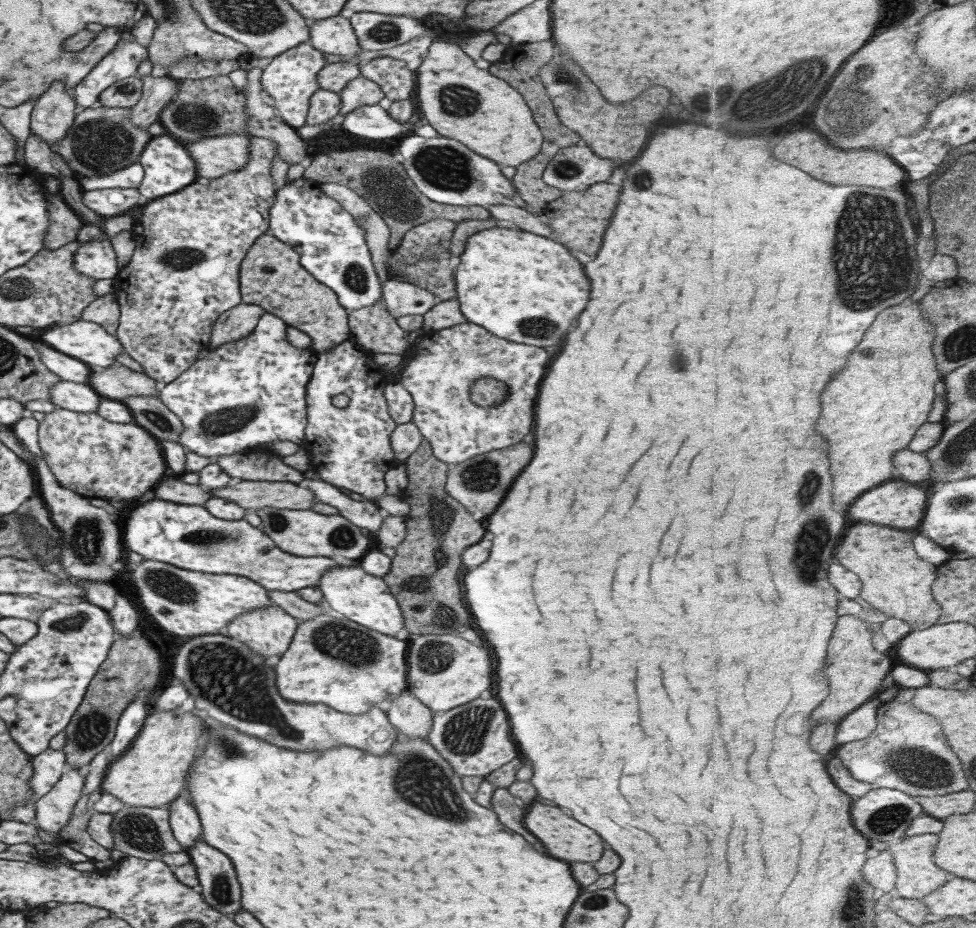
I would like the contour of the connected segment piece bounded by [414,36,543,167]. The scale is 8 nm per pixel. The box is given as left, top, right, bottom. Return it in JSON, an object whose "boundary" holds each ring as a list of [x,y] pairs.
{"boundary":[[[440,36],[434,39],[416,72],[416,109],[436,129],[440,137],[454,138],[469,150],[500,166],[517,167],[541,151],[543,135],[524,98],[504,80],[490,74],[488,68],[491,65],[491,62],[482,57],[474,62],[460,49],[454,37]]]}

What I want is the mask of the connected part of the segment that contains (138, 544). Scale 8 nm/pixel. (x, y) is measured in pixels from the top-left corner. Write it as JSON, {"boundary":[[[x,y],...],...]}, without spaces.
{"boundary":[[[153,499],[145,503],[136,504],[124,514],[126,526],[122,524],[122,542],[126,551],[132,551],[144,557],[146,561],[164,562],[180,569],[197,571],[208,574],[236,574],[256,582],[264,589],[280,592],[295,592],[300,589],[318,586],[324,573],[350,566],[351,562],[341,561],[321,556],[304,558],[280,550],[275,542],[265,534],[260,527],[254,527],[245,519],[222,520],[208,512],[208,509],[198,505],[184,505],[168,502],[162,499]]]}

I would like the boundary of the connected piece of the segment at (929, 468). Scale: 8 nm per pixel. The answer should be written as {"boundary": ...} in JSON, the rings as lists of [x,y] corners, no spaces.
{"boundary":[[[908,448],[896,454],[896,478],[916,484],[928,484],[933,474],[933,462],[929,455]]]}

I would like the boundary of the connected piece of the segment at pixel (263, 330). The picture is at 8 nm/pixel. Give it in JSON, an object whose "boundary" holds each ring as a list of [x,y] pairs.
{"boundary":[[[264,313],[258,321],[255,329],[244,338],[227,342],[224,346],[218,346],[214,350],[209,350],[210,353],[202,359],[195,361],[188,370],[185,370],[168,384],[161,385],[160,400],[183,422],[183,431],[180,433],[179,443],[188,451],[196,452],[200,456],[205,456],[216,460],[216,458],[224,455],[233,455],[238,451],[244,451],[252,448],[257,448],[265,443],[273,443],[277,440],[295,442],[301,445],[304,441],[305,428],[307,425],[307,402],[306,389],[310,382],[310,377],[313,375],[313,368],[317,361],[316,353],[311,349],[300,350],[300,348],[290,346],[290,341],[285,338],[287,324],[274,314]]]}

